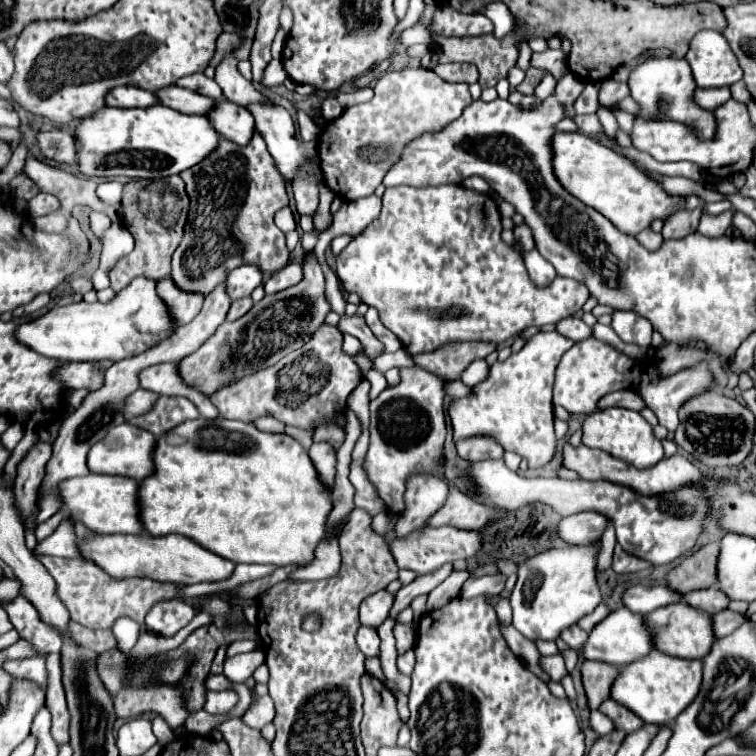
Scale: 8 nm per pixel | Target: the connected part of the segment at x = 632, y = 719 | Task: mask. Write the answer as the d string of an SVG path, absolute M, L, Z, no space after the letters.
M607 699L601 705L601 711L605 715L609 715L613 719L615 727L621 729L621 731L625 731L625 733L633 733L633 731L637 731L643 725L643 721L633 711L629 711L627 707L623 707L621 703L617 703L613 699Z

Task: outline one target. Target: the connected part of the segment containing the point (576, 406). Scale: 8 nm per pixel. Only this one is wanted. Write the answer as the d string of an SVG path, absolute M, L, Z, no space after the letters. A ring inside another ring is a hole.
M589 337L585 341L575 343L563 355L555 375L553 403L565 407L569 413L589 415L597 411L597 401L603 395L619 389L633 389L645 401L645 405L657 415L659 425L667 427L669 431L675 431L679 425L679 417L677 417L679 409L689 399L709 391L711 387L715 387L715 375L713 371L709 371L709 365L705 361L697 363L695 367L685 367L675 375L661 377L653 359L631 359L625 353L617 351L613 345Z

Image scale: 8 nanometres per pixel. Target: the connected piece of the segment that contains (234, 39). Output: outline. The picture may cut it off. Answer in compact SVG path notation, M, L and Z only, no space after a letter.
M221 33L221 35L217 37L215 53L209 65L216 67L221 62L221 59L223 59L225 51L235 49L235 45L239 43L239 39L241 39L241 37L237 37L235 33Z

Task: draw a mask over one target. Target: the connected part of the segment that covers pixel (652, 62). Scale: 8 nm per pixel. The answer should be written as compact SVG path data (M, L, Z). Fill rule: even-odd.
M649 59L641 63L637 69L631 71L629 75L629 87L631 87L631 97L641 105L641 115L643 117L653 117L653 119L677 119L683 123L689 123L695 127L697 135L703 139L713 137L713 113L703 111L693 103L693 89L695 89L695 79L691 75L691 67L685 59Z

